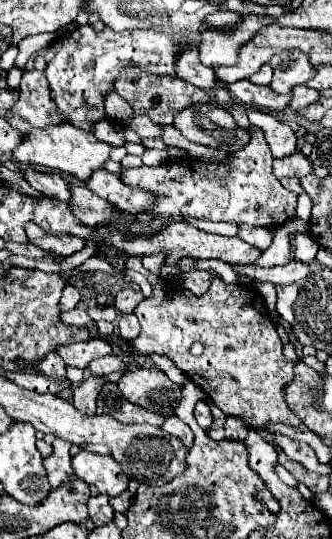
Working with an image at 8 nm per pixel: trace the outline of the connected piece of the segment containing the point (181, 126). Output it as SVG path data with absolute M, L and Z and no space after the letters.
M192 104L174 118L174 128L190 142L220 148L226 144L228 152L240 150L248 144L248 132L238 128L232 114L216 104Z

